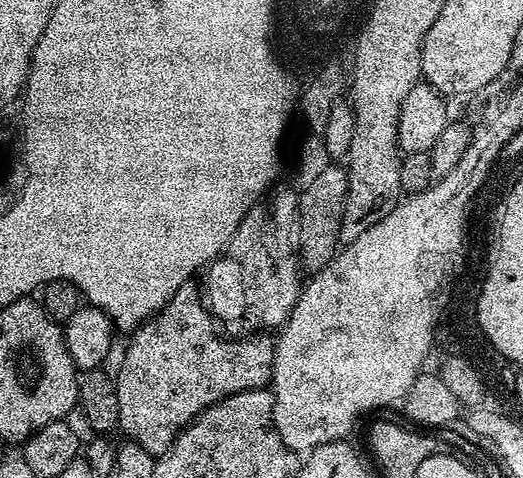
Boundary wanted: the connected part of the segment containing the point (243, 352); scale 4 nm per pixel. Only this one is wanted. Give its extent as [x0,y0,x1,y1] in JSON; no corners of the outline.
[116,283,275,459]

